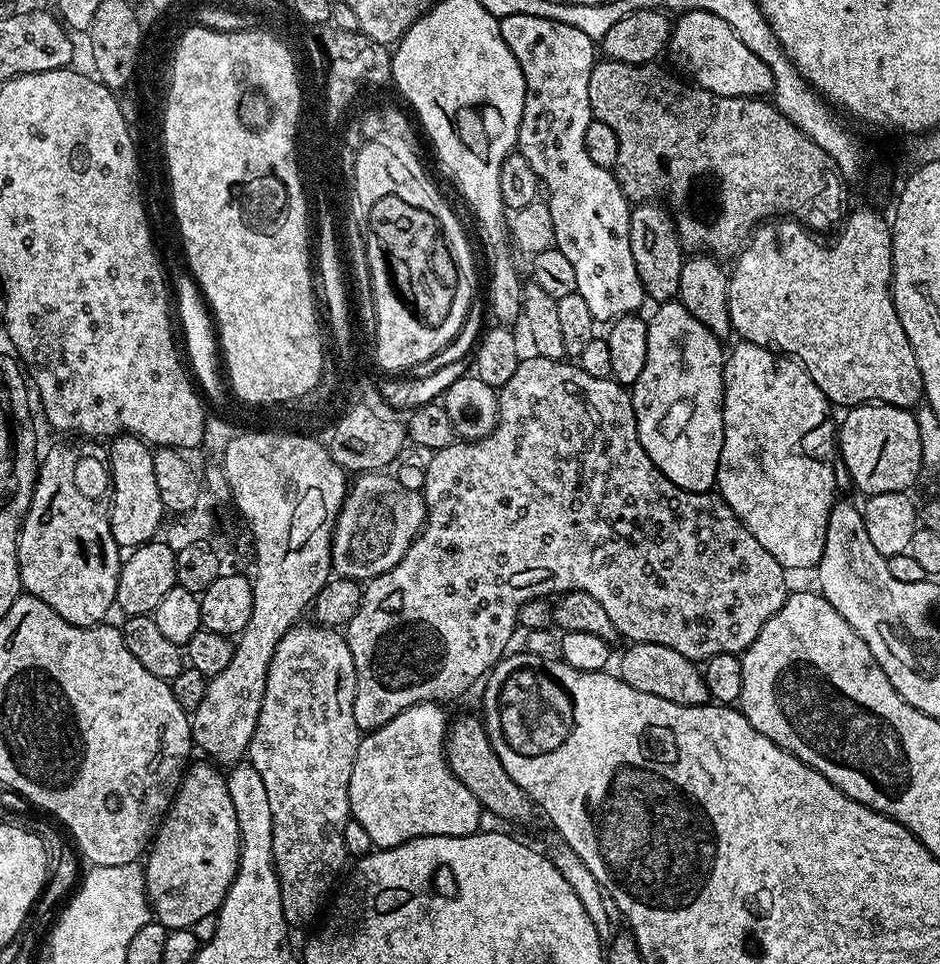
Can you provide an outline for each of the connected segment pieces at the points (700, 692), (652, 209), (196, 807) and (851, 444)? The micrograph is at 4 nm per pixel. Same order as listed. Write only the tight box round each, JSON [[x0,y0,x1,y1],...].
[[618,644,709,706],[630,202,686,302],[142,762,240,930],[838,404,923,497]]

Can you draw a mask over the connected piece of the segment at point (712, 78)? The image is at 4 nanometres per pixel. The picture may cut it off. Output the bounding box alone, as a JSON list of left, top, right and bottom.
[668,11,773,98]

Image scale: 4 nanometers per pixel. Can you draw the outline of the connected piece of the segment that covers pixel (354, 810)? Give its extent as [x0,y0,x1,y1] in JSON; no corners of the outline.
[348,702,482,849]

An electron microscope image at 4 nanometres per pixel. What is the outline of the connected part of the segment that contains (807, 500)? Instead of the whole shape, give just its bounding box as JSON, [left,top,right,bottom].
[715,344,838,570]

